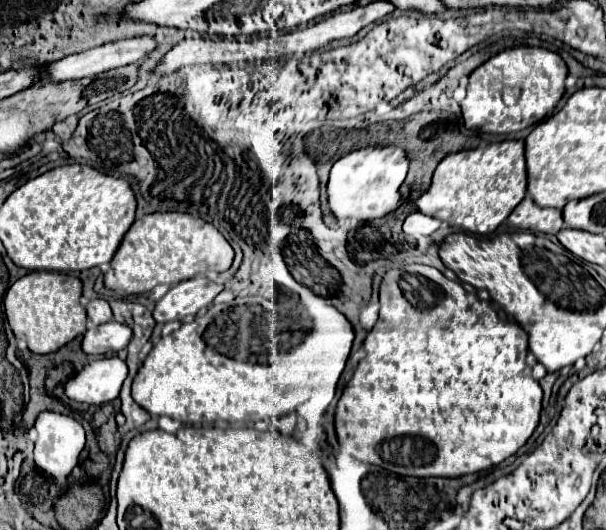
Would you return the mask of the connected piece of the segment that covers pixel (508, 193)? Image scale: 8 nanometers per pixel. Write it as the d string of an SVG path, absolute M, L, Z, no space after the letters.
M505 140L487 148L463 150L443 158L433 174L429 190L415 202L419 212L449 222L473 234L491 234L525 198L527 192L527 164L525 142Z

